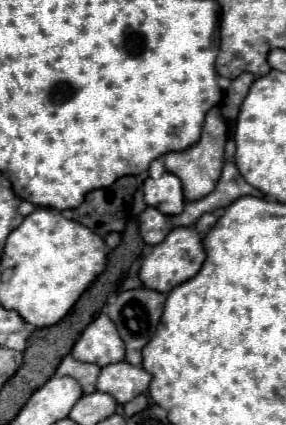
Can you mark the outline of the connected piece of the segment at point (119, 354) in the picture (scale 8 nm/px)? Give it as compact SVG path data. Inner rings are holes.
M100 313L80 335L70 353L76 361L94 363L98 367L124 359L124 343L108 315Z

